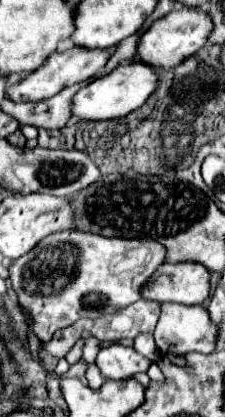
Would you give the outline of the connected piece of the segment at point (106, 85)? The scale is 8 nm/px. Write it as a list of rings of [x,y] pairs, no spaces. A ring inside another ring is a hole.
[[[130,63],[130,65],[118,65],[108,75],[90,81],[84,85],[72,99],[72,117],[82,121],[104,121],[104,119],[118,119],[128,115],[130,111],[136,111],[148,95],[156,89],[160,75],[156,69],[144,65],[144,63]]]

